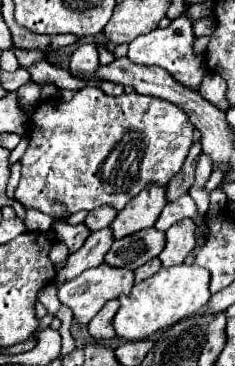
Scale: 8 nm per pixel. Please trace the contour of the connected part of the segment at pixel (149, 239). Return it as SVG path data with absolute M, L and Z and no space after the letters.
M144 229L142 233L134 233L124 237L122 241L114 241L110 251L104 257L104 263L112 267L138 269L146 261L158 257L164 249L164 233L158 229Z

